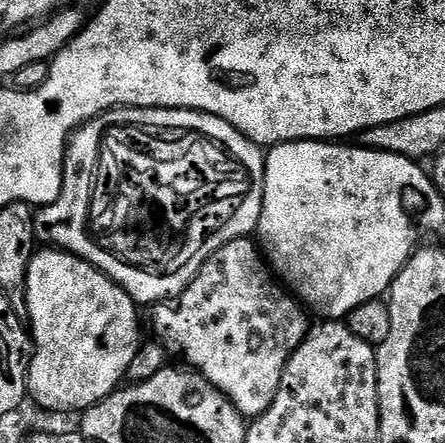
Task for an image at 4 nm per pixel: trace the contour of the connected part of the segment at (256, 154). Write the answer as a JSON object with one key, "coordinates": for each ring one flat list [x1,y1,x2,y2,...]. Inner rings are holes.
{"coordinates":[[120,106,117,110,104,110,102,114,91,119,90,122,80,126,78,130,72,133,71,140,67,144,67,155,63,161,61,196,53,204,35,210,35,237,40,243,46,244,48,247,67,250,71,254,83,258,89,264,93,264,103,274,108,274,113,281,119,283,121,289,140,307,147,306,146,308,151,308,154,307,156,302,178,298,181,292,185,292,188,281,195,277,196,267,191,265,191,258,197,256,197,254,207,254,203,250,205,246,199,242,199,234,195,234,195,220,201,212,205,212,207,208,211,208,215,204,225,202,225,216,233,216,233,212,241,204,244,204,243,210,239,210,235,222,231,222,231,226,227,226,223,238,227,240,241,238,254,235,258,231,259,217,263,207,264,176,265,154,261,147,256,142,250,142,240,130,233,128,233,124,229,124,217,116,203,114,199,110,174,110,173,108,161,108,160,106,145,108,144,110,136,106],[176,126,195,128,195,144,191,144,193,146,191,150,187,150,185,142,179,142,179,132,175,130],[177,272,181,272,179,278,157,278,157,276,171,276,171,274,177,274]]}

